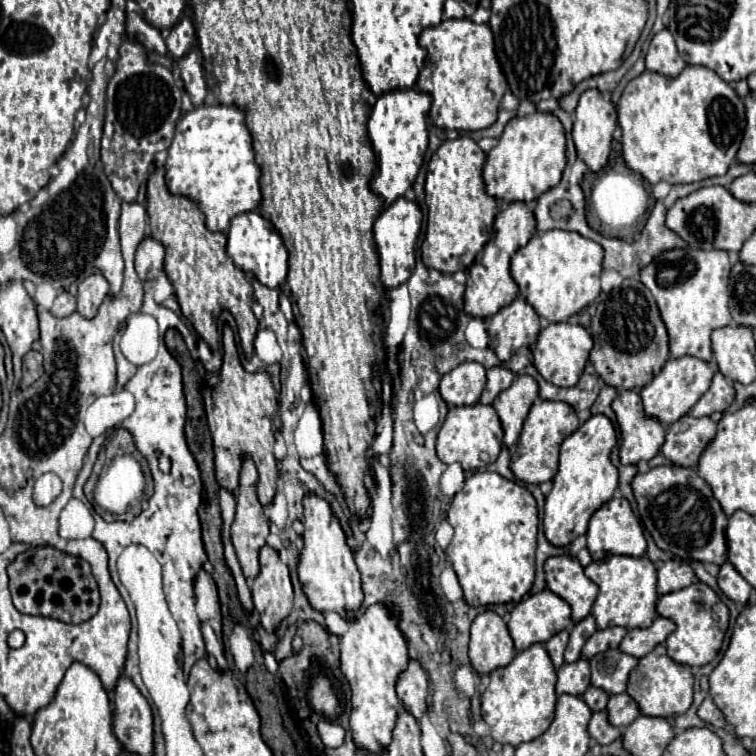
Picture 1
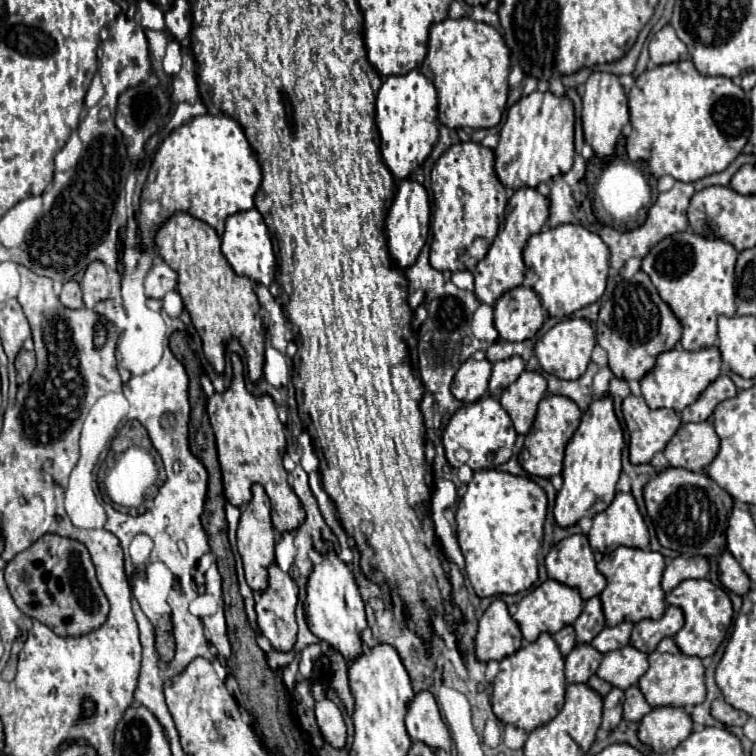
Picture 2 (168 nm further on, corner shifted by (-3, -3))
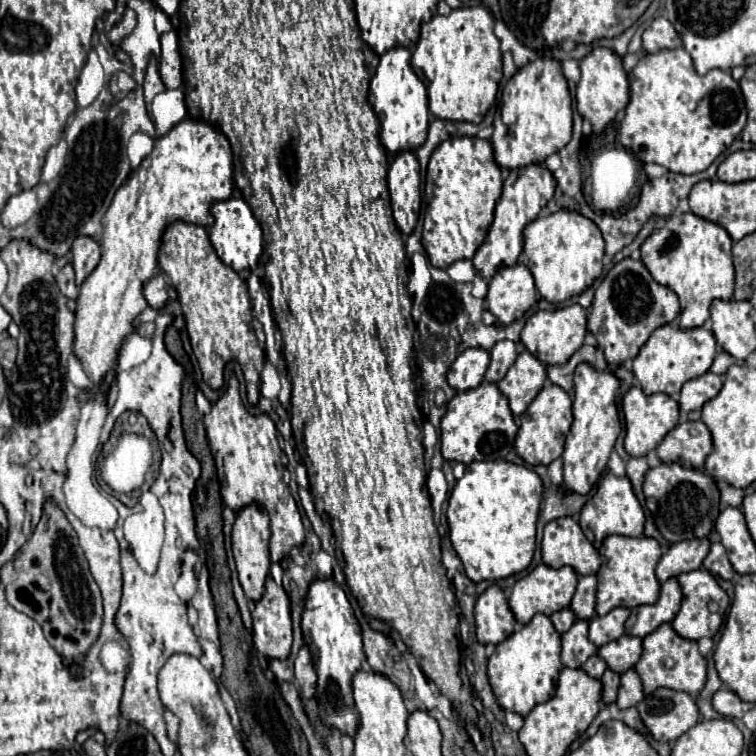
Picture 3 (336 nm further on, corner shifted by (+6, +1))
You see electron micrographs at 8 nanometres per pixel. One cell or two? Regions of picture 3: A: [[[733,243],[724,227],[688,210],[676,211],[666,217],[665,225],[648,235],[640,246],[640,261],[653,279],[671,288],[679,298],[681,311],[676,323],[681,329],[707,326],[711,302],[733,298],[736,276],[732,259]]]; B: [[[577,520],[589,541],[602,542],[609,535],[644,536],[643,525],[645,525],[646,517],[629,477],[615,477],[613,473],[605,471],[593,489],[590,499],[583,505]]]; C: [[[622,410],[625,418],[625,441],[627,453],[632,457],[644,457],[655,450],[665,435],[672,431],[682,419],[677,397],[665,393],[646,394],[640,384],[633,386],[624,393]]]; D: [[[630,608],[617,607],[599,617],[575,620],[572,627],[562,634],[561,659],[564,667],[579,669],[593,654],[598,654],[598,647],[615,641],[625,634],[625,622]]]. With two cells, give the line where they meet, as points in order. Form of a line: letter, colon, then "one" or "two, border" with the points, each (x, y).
A: one
B: one
C: one
D: two, border (590, 620), (587, 627), (587, 636), (597, 647)

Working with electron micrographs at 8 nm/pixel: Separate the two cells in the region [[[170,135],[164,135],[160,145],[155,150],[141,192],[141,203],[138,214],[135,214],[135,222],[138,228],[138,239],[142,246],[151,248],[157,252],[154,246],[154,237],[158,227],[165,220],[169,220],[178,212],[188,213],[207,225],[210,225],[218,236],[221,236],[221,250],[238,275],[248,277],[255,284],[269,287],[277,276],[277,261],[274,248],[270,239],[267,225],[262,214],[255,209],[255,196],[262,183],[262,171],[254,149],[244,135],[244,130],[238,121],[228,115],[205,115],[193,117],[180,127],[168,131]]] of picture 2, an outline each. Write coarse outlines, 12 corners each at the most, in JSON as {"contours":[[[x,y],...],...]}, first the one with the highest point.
{"contours":[[[193,117],[155,150],[135,222],[188,213],[218,236],[262,171],[238,121]],[[253,208],[227,217],[222,253],[269,287],[277,276],[267,225]]]}

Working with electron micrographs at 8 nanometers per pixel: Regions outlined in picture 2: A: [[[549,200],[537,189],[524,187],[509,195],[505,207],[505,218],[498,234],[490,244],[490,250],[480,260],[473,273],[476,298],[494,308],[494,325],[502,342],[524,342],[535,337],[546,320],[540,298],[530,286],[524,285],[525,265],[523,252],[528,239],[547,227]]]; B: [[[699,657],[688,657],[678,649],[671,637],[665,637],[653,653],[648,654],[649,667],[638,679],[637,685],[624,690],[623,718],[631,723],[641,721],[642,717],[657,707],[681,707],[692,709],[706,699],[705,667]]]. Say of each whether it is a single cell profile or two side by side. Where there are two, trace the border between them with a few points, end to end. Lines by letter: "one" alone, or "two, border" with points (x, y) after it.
A: two, border (523, 285), (510, 288), (493, 306)
B: two, border (637, 685), (641, 695), (652, 708)

